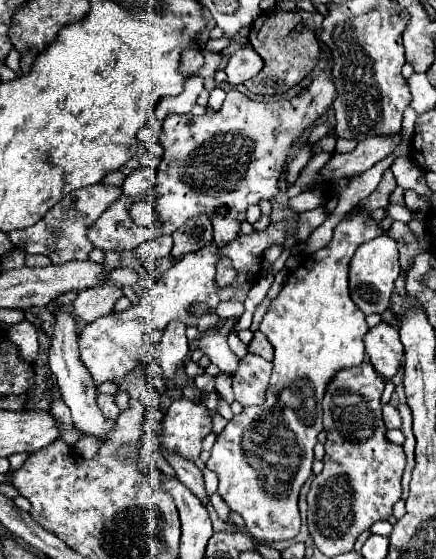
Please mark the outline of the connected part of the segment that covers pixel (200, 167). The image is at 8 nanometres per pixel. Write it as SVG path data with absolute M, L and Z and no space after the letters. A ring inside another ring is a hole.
M324 67L320 71L320 77L316 77L308 87L304 87L296 97L288 101L276 101L276 103L262 103L254 101L248 95L240 91L228 91L226 99L214 115L202 115L196 117L192 113L188 115L170 115L164 119L162 131L156 133L158 143L164 147L160 165L156 167L156 183L144 191L138 197L126 197L122 195L112 207L100 215L100 219L88 229L88 241L96 247L102 249L104 253L108 251L130 251L158 235L170 235L170 231L176 231L190 215L210 215L212 225L214 225L214 245L224 247L226 243L234 241L240 233L240 225L246 219L246 209L248 205L258 205L262 199L272 199L278 193L278 177L282 175L286 157L290 153L290 147L296 143L300 133L326 109L334 103L336 99L336 89L330 77L330 67ZM134 199L146 199L152 201L164 221L164 227L152 229L152 227L138 227L132 223L128 215L128 207L132 205ZM224 207L226 215L214 213L216 209Z

